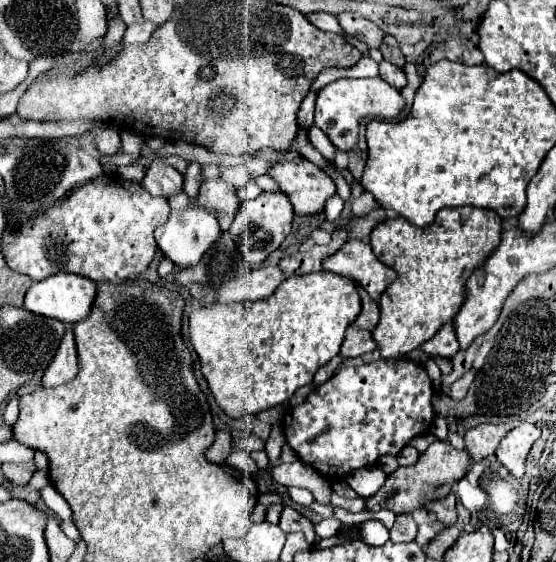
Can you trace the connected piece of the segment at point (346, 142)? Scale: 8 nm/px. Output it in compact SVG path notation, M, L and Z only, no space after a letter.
M342 78L326 84L316 100L316 120L314 124L328 134L338 150L352 150L358 144L358 126L364 118L396 118L404 108L402 94L386 84L382 78Z

